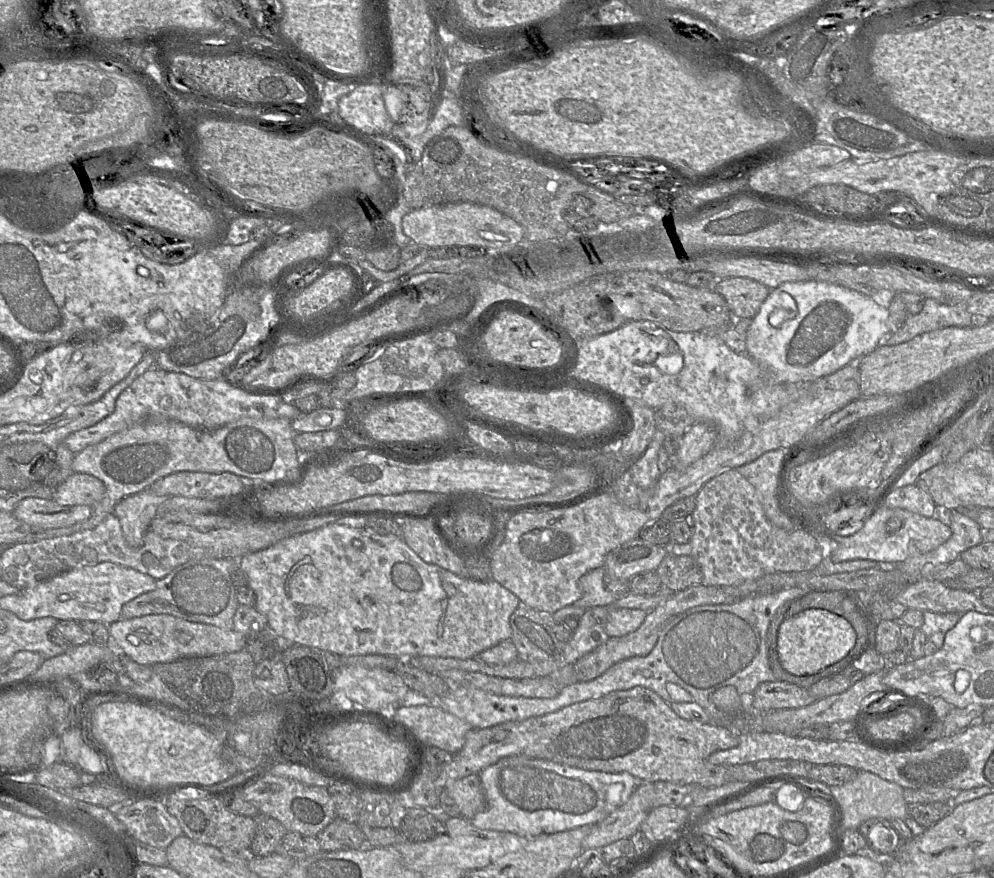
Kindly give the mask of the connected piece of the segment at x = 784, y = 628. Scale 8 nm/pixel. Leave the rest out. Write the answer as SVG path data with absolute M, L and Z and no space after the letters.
M811 608L785 620L777 634L777 653L781 666L790 674L807 676L820 672L845 658L856 644L853 626L842 616Z

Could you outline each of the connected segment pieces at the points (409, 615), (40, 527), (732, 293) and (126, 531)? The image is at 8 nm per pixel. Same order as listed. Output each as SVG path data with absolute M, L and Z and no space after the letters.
M329 524L312 531L295 534L265 549L244 554L239 558L239 566L246 574L247 585L255 593L254 607L266 616L270 633L294 644L345 656L381 654L398 658L434 656L466 659L478 657L484 650L511 639L510 617L521 604L521 600L514 593L494 579L479 581L462 578L437 565L426 563L401 536L380 534L373 529L353 528L341 524Z
M31 497L19 501L12 513L17 519L29 525L33 531L45 531L68 527L88 519L92 513L92 507L89 505L61 506L52 499Z
M744 277L718 279L713 289L725 299L734 319L753 319L770 293L767 286Z
M145 489L117 503L113 513L118 517L124 538L130 547L137 548L142 545L143 536L166 497L171 496L159 496Z

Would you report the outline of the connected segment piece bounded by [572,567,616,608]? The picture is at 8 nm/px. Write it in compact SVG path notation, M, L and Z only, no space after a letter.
M605 568L593 569L580 579L581 598L572 605L591 608L602 605L612 605L616 598L609 592L605 584Z

